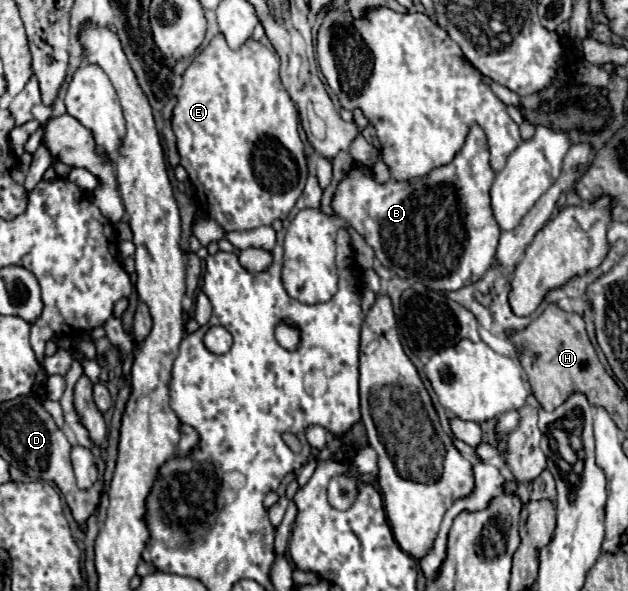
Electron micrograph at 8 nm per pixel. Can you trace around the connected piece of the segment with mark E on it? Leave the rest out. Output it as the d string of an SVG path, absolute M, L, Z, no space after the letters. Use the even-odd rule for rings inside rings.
M218 34L212 38L212 42L202 48L192 64L186 68L184 72L184 82L182 82L182 88L178 92L178 104L174 108L174 114L172 114L172 130L176 134L176 146L178 146L178 154L180 154L180 164L186 168L190 180L194 182L196 186L196 196L200 198L200 202L208 208L208 216L214 218L218 224L222 224L224 230L254 230L254 228L260 228L260 226L270 226L274 220L286 220L288 212L294 208L298 196L302 194L304 190L304 184L306 184L306 176L308 176L308 170L306 170L306 156L304 156L304 144L298 136L298 112L296 112L296 106L292 102L292 98L288 96L288 90L284 88L284 84L280 82L280 60L276 56L276 52L272 48L266 48L262 46L260 42L256 40L246 40L246 44L238 50L232 50L224 36ZM226 214L232 216L232 222L226 220Z

